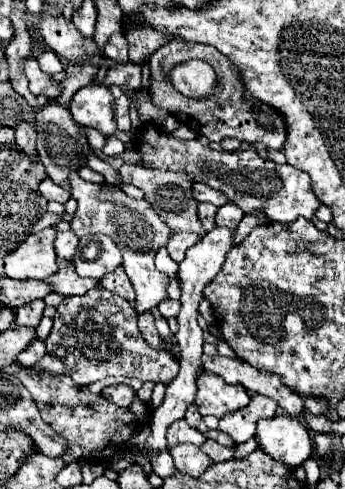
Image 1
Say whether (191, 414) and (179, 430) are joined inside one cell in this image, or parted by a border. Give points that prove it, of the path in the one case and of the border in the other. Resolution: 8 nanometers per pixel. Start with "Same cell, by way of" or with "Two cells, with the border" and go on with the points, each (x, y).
Two cells, with the border (184, 418), (188, 425), (191, 425), (192, 427), (194, 427), (194, 429), (201, 430), (203, 434), (208, 435)

